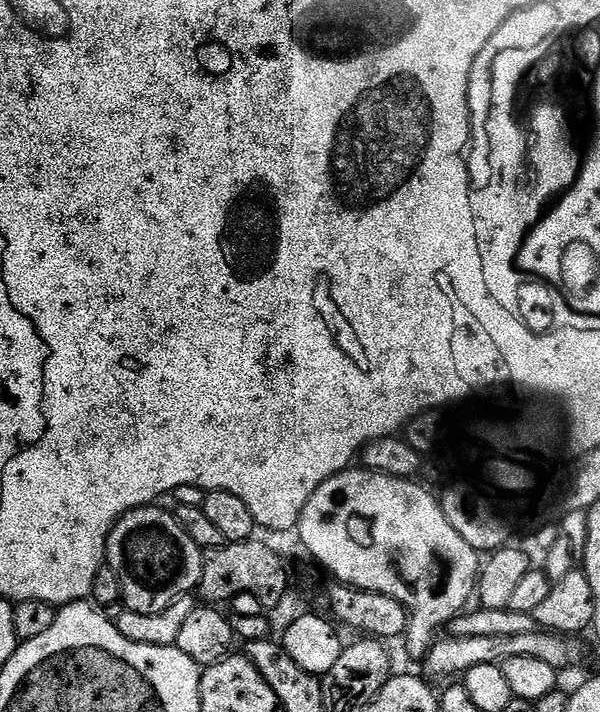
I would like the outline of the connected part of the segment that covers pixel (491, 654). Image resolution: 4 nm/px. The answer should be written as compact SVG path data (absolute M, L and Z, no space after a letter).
M537 630L526 634L502 634L498 638L462 638L449 635L448 640L437 639L423 658L423 675L428 676L456 676L470 671L474 666L500 664L510 658L542 658L549 666L558 670L572 668L584 656L584 648L577 637L572 634L561 634L547 630Z

